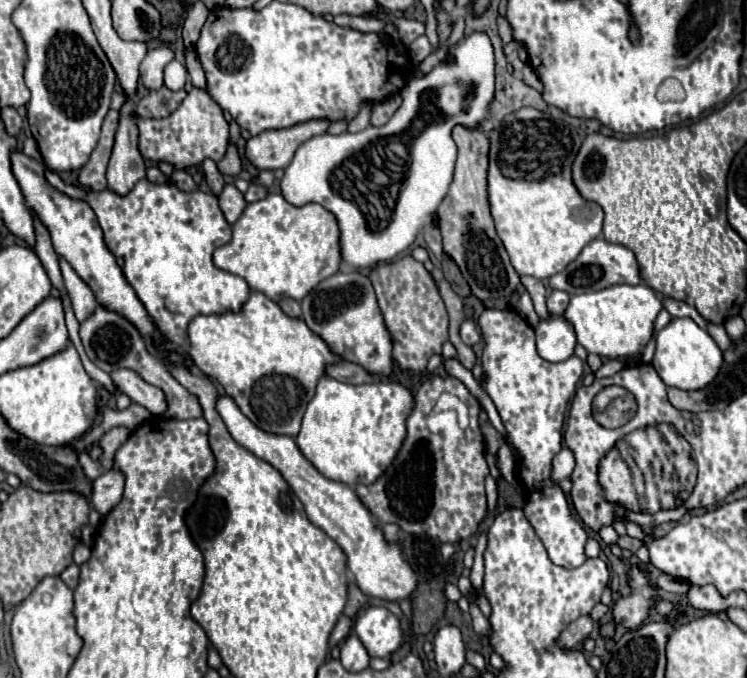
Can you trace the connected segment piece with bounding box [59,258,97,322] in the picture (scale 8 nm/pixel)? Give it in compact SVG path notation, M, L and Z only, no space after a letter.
M59 258L59 266L61 266L61 272L63 272L63 280L65 280L65 288L69 292L69 298L71 298L71 304L73 304L73 310L75 310L75 316L79 322L87 320L95 308L97 308L97 302L95 302L95 296L91 292L91 288L73 272L73 268L69 268L69 264Z

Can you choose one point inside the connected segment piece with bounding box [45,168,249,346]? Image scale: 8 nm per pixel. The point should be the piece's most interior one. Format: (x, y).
(166, 237)

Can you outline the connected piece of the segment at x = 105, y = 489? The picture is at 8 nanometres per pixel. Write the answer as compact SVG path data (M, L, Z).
M109 470L101 474L97 480L93 480L93 496L91 504L101 514L107 516L123 498L123 486L125 486L125 474L121 470Z

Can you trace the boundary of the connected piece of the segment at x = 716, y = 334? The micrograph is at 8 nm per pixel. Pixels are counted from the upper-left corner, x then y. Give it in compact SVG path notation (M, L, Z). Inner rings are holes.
M707 324L707 332L709 332L709 336L715 340L715 344L717 344L721 350L729 348L729 336L727 336L723 324Z

